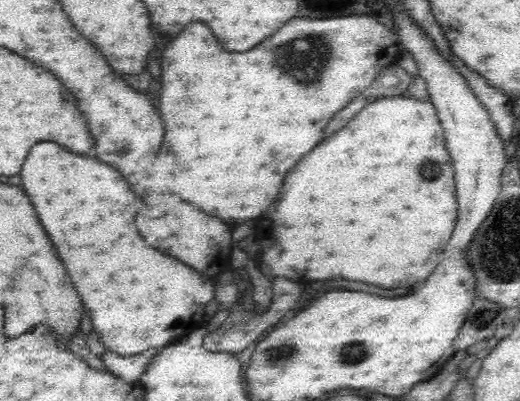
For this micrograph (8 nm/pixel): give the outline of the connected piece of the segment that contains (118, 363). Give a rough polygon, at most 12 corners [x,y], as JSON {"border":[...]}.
{"border":[[105,348],[100,360],[124,381],[139,381],[146,363],[159,350],[130,356]]}

